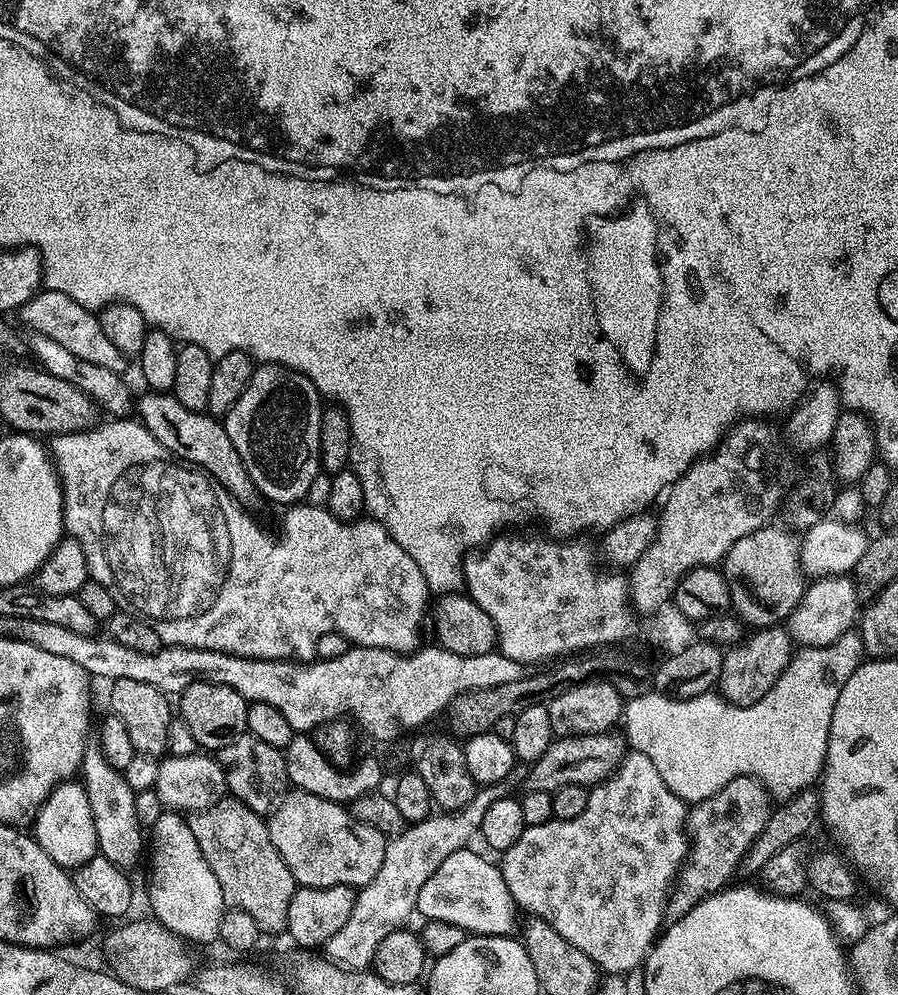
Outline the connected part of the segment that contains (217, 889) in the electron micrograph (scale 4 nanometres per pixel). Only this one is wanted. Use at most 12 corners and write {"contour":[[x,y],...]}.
{"contour":[[181,813],[154,822],[148,904],[193,945],[226,905]]}

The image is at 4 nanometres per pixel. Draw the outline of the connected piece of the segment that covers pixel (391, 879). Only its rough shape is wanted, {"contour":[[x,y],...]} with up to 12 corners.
{"contour":[[530,766],[481,785],[460,812],[388,840],[328,959],[364,970],[405,927],[430,874],[477,839],[487,807],[515,797]]}

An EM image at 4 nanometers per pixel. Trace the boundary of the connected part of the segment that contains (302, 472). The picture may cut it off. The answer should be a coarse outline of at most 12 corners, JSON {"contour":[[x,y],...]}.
{"contour":[[261,363],[222,423],[263,499],[322,471],[321,394]]}

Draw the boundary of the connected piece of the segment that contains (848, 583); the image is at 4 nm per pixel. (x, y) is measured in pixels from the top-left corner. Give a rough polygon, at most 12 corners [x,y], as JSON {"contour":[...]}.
{"contour":[[851,575],[805,587],[786,621],[793,645],[830,646],[862,611]]}

